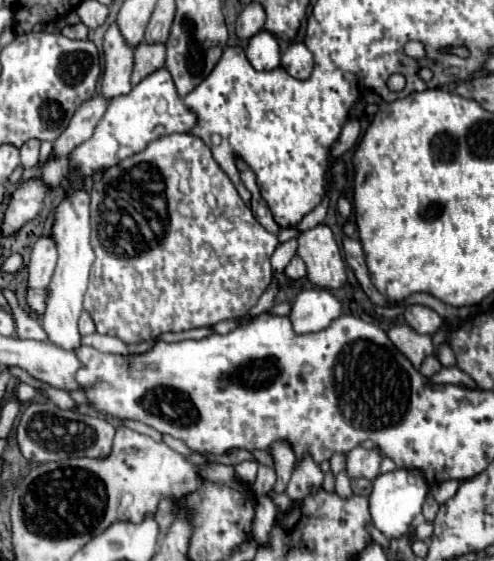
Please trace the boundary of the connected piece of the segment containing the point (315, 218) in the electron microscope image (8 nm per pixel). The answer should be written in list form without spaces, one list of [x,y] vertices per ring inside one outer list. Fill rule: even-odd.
[[[325,195],[321,201],[321,205],[317,205],[313,211],[309,211],[309,213],[295,225],[295,229],[297,229],[297,231],[305,231],[305,229],[311,229],[311,227],[317,227],[319,223],[323,223],[323,219],[325,219],[325,215],[327,215],[328,205],[329,196]]]

